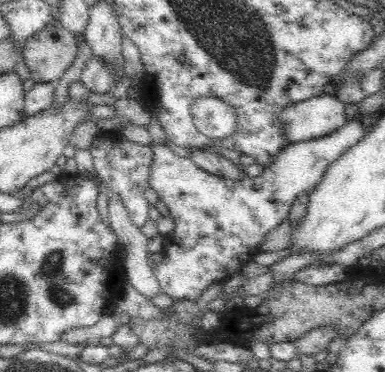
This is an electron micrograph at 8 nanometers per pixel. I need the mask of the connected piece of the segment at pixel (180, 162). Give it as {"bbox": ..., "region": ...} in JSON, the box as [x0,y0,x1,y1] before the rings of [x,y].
{"bbox":[148,115,364,301],"region":[[[362,115],[347,119],[344,126],[336,128],[326,136],[286,145],[274,159],[274,162],[256,177],[234,180],[225,176],[216,176],[198,168],[190,157],[180,157],[164,144],[151,141],[148,143],[152,151],[152,162],[148,174],[148,187],[156,191],[158,199],[168,207],[172,220],[176,225],[171,237],[163,238],[163,250],[166,260],[162,264],[152,263],[155,278],[162,294],[172,299],[190,299],[198,301],[198,297],[210,284],[225,282],[236,274],[240,274],[247,263],[252,261],[264,236],[288,219],[290,209],[302,194],[310,194],[316,190],[328,167],[338,160],[350,147],[364,138]]]}

